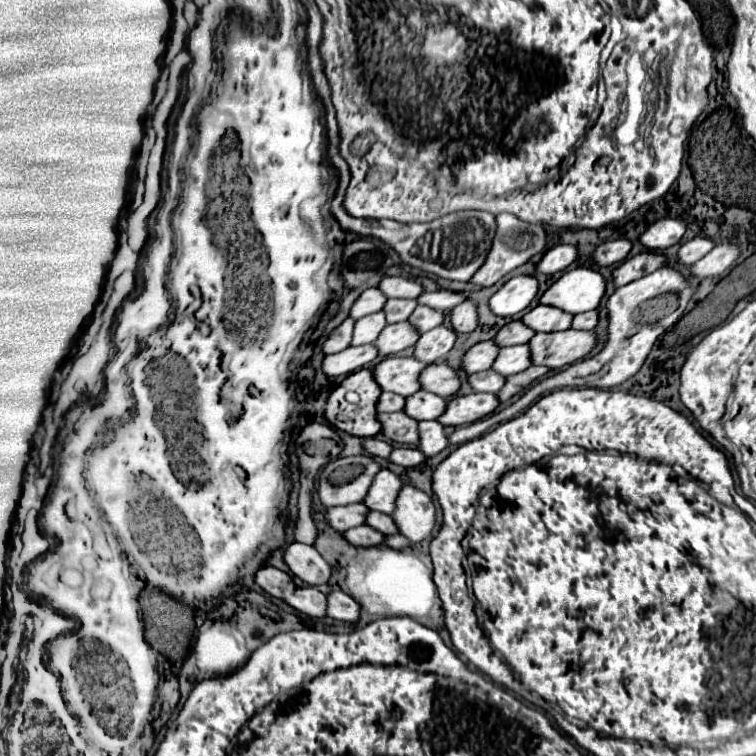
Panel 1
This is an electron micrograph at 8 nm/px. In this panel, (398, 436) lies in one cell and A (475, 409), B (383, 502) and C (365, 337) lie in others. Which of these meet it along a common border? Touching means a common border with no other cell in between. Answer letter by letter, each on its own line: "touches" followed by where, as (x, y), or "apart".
A: apart
B: apart
C: apart

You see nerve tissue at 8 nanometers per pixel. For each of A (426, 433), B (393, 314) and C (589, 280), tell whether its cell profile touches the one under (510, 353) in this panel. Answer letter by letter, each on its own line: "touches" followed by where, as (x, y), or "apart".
A: apart
B: apart
C: apart

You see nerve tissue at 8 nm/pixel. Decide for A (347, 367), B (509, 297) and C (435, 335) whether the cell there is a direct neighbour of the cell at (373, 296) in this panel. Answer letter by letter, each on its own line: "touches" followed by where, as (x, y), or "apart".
A: apart
B: apart
C: apart

